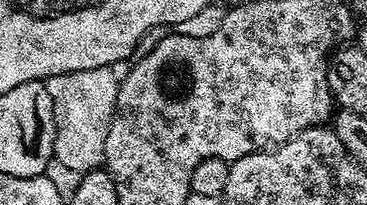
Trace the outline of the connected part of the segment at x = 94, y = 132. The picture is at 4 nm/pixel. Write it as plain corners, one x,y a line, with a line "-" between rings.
110,66
86,68
78,72
62,72
46,79
50,104
54,104
54,148
52,157
65,168
74,168
79,174
89,174
104,166
106,136
118,100
120,78

